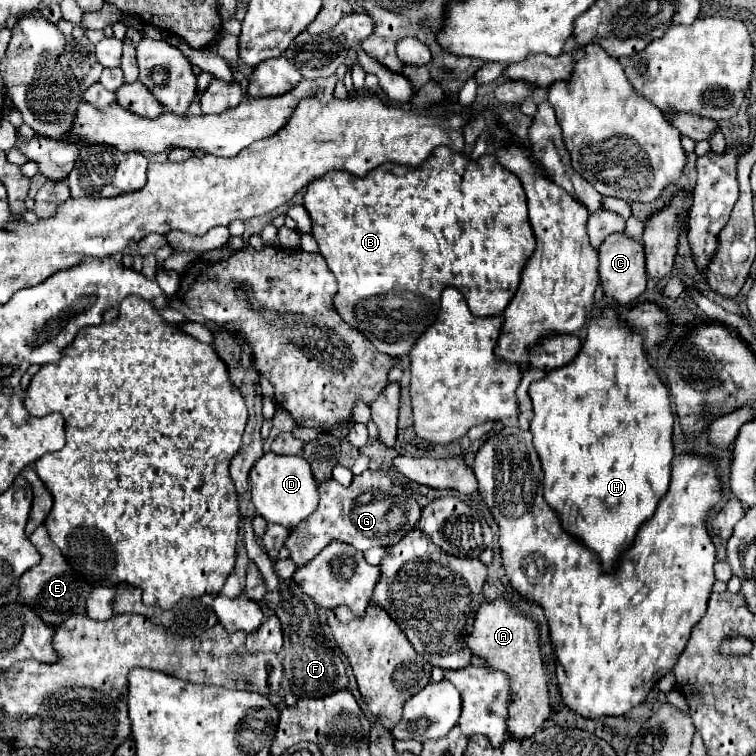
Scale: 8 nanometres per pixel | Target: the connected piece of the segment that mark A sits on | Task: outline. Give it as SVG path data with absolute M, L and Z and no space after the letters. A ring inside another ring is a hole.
M497 599L493 603L483 603L481 609L477 611L473 631L467 637L467 645L473 655L485 659L485 665L489 669L505 673L507 679L511 681L511 695L513 697L511 697L509 715L507 715L511 739L523 741L523 739L535 735L535 731L541 729L543 723L551 715L547 677L545 677L541 653L539 653L537 621L517 613L503 599Z

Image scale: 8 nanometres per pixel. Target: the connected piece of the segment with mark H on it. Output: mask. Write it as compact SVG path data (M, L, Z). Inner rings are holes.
M603 309L601 317L596 320L599 327L611 329L611 331L597 331L597 337L587 337L579 355L575 357L575 361L571 361L569 365L555 369L551 373L547 373L541 381L531 383L529 387L529 397L533 401L533 419L531 419L531 427L529 431L533 433L533 447L539 453L541 459L541 467L545 473L543 479L543 487L545 487L545 501L551 505L551 509L555 509L557 517L561 517L561 525L563 529L567 529L567 533L571 533L573 537L579 537L579 541L583 541L583 545L587 545L587 549L595 551L597 557L603 561L603 571L611 571L615 569L617 561L619 561L619 553L623 553L623 549L631 547L631 541L635 539L635 533L639 531L639 527L649 521L657 509L659 499L667 493L669 489L669 477L671 477L671 459L673 459L673 441L671 441L671 433L673 433L673 409L671 409L671 399L669 399L669 389L663 385L663 381L659 379L659 375L655 373L655 369L649 365L645 353L643 353L643 343L639 335L633 335L631 329L619 321L617 313L613 309Z

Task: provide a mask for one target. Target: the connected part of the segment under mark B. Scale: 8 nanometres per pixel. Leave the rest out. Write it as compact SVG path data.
M483 109L464 127L463 153L439 147L425 163L425 169L387 163L373 169L363 179L351 173L331 171L307 187L305 209L313 221L313 237L319 243L319 253L339 281L335 309L345 323L359 329L379 351L391 357L407 355L429 323L435 321L445 287L459 289L471 313L479 317L501 315L519 287L527 257L535 251L521 181L511 171L503 169L495 155L483 155L475 161L470 157L483 131L489 133L490 142L497 147L512 138L493 111Z

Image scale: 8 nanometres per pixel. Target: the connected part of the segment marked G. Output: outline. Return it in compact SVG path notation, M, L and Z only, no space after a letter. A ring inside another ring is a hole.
M381 469L357 475L351 487L343 487L335 479L331 479L319 485L317 509L311 513L311 517L303 519L295 529L291 529L285 547L291 551L291 559L297 567L311 561L331 541L347 543L359 551L367 551L371 547L391 547L417 525L419 515L421 507L417 505L417 501L413 497L405 497L405 493L397 489ZM393 509L397 509L399 513L393 513Z

